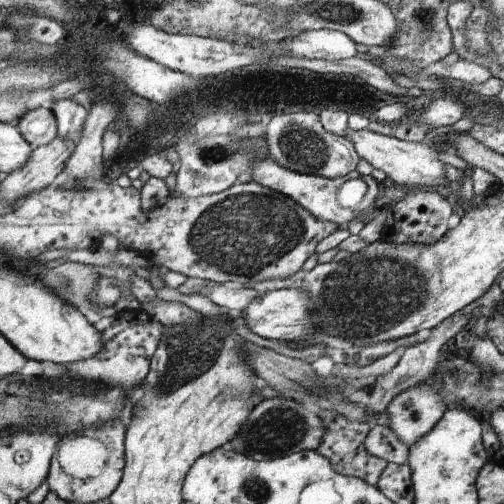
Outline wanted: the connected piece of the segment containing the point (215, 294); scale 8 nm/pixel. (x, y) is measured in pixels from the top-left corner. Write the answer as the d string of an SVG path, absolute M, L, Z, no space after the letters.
M215 283L215 286L211 286L211 288L209 286L203 288L199 294L206 296L219 307L233 308L233 310L240 311L249 308L249 304L253 304L253 300L263 296L257 290L243 288L231 283L226 283L225 285Z

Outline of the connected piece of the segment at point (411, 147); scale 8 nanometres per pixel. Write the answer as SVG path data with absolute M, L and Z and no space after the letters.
M464 115L454 124L432 128L421 139L421 142L401 142L399 139L389 138L389 136L370 131L367 128L353 130L351 126L347 126L347 138L353 142L362 159L367 160L372 168L378 168L384 172L386 178L389 178L396 185L439 191L439 188L451 184L445 179L445 164L437 158L437 152L429 146L429 141L432 141L433 137L439 138L445 134L470 132L474 125L473 118L474 115Z

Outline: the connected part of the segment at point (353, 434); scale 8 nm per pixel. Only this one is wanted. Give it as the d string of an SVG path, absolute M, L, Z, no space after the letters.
M320 409L318 414L327 424L327 432L325 432L325 438L323 438L321 446L316 448L317 452L327 456L337 472L350 477L362 478L370 485L376 486L377 479L380 478L381 472L388 462L379 457L371 456L367 446L365 446L365 440L369 438L369 430L371 430L369 429L370 423L353 422L353 420L345 418L343 414L331 412L331 410Z

